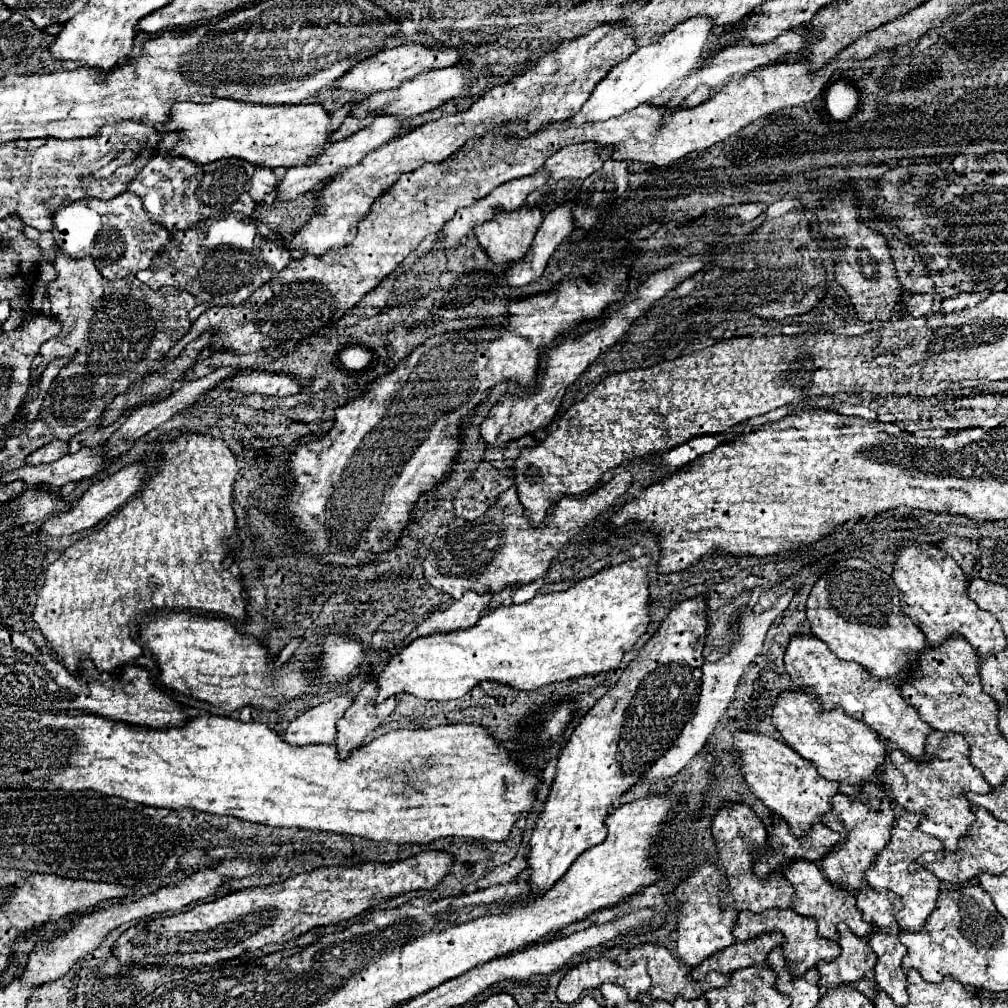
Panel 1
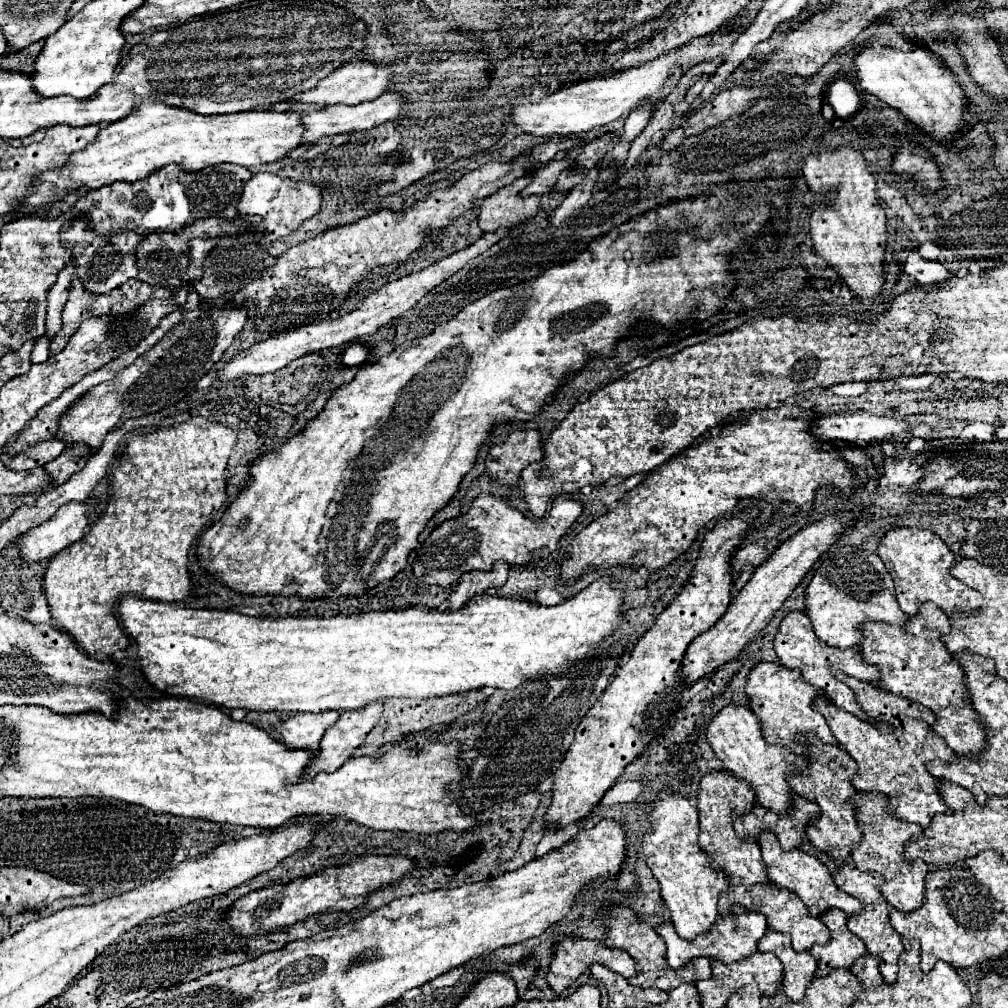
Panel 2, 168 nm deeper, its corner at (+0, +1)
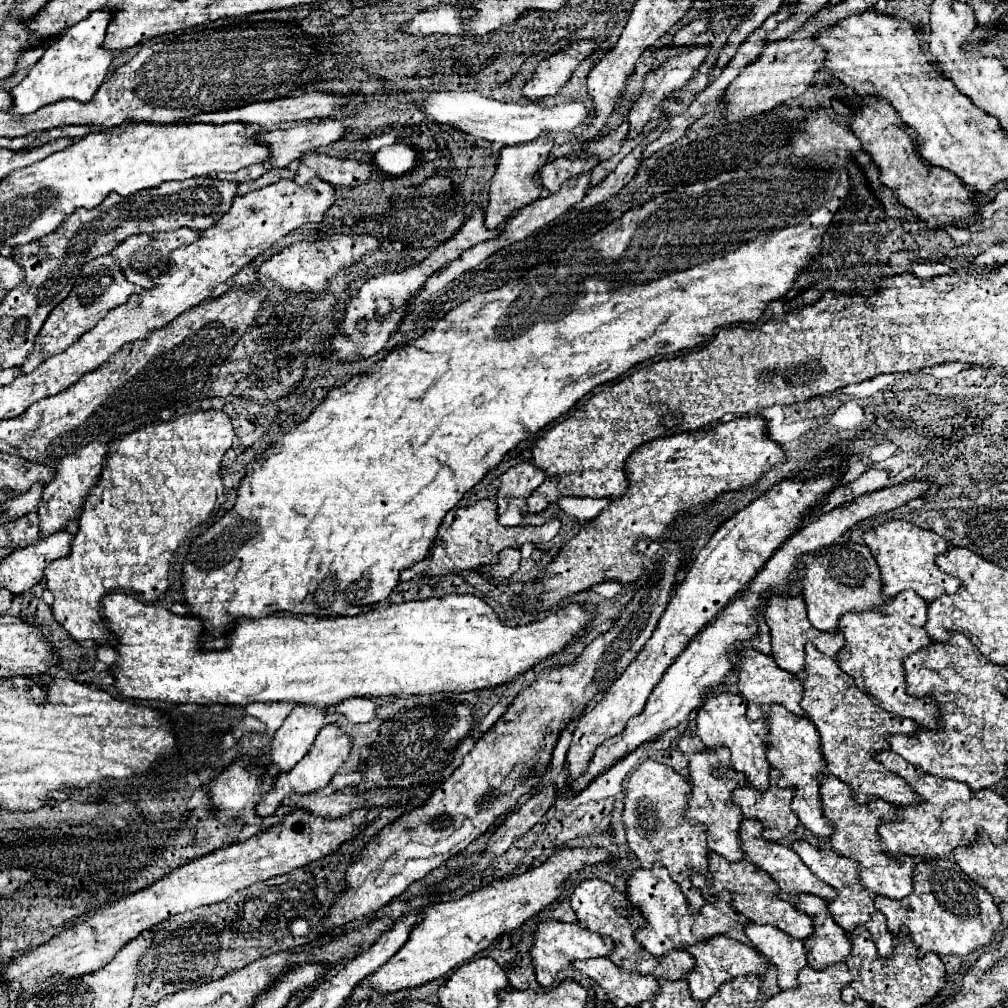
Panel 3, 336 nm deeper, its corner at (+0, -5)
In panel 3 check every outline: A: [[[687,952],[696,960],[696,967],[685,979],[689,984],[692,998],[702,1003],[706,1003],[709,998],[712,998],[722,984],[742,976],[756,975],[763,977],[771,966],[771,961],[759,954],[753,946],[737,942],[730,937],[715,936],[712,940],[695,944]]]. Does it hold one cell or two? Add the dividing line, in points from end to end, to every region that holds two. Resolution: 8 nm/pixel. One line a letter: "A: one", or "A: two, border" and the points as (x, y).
A: one

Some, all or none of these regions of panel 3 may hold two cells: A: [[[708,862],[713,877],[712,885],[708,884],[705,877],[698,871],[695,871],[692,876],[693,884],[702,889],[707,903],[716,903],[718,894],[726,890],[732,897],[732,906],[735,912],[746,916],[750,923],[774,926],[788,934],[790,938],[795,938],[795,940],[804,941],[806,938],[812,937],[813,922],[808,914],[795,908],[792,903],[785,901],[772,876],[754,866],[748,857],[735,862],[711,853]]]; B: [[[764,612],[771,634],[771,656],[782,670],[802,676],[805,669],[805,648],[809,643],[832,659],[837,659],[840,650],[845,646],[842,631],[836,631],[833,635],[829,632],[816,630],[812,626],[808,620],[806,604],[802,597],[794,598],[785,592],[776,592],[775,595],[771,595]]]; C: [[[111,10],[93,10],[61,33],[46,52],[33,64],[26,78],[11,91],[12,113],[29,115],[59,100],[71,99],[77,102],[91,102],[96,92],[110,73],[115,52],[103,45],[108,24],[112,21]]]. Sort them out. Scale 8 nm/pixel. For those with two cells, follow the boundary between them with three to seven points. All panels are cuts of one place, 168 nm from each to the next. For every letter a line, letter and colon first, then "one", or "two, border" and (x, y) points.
A: one
B: one
C: one

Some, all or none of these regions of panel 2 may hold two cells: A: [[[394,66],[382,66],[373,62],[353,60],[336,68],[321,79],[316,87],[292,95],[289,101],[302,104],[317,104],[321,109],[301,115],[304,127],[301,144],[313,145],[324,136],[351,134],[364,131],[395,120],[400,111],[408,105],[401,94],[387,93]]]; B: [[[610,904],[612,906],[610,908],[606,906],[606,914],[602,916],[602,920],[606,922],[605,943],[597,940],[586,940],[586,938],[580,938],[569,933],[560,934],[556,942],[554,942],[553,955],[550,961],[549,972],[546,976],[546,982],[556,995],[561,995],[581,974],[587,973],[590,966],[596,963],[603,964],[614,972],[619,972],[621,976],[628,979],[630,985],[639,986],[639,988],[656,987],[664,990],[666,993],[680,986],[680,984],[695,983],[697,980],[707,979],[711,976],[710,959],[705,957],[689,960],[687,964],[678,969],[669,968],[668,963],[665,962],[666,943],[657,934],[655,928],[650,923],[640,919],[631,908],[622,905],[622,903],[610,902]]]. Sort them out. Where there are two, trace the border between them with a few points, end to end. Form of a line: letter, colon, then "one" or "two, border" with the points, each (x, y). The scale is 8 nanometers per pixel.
A: two, border (386, 93), (383, 92), (373, 99), (352, 105), (334, 103), (321, 107)
B: two, border (605, 942), (609, 946), (623, 949), (632, 958), (636, 972), (628, 979)

